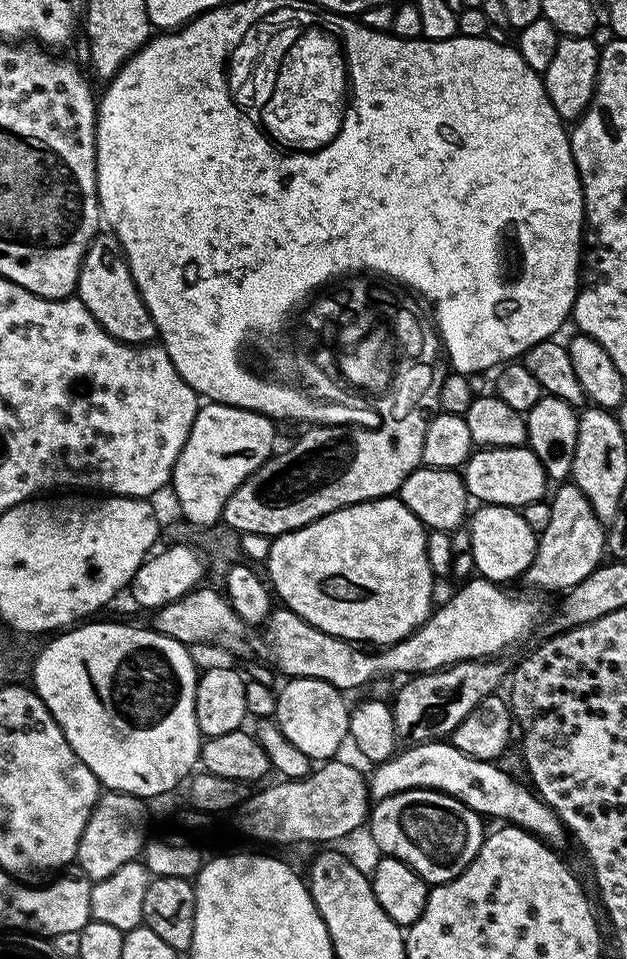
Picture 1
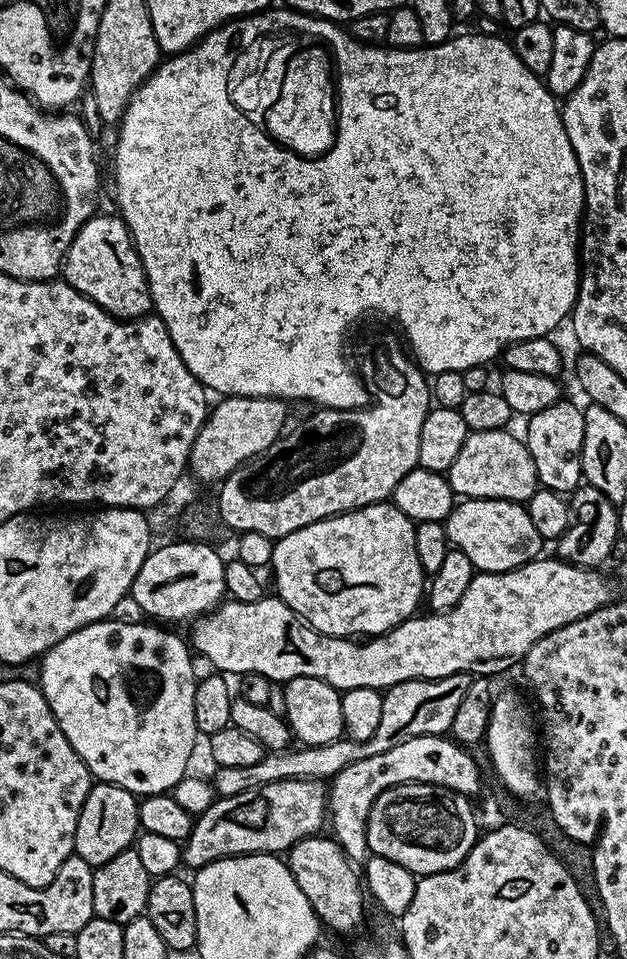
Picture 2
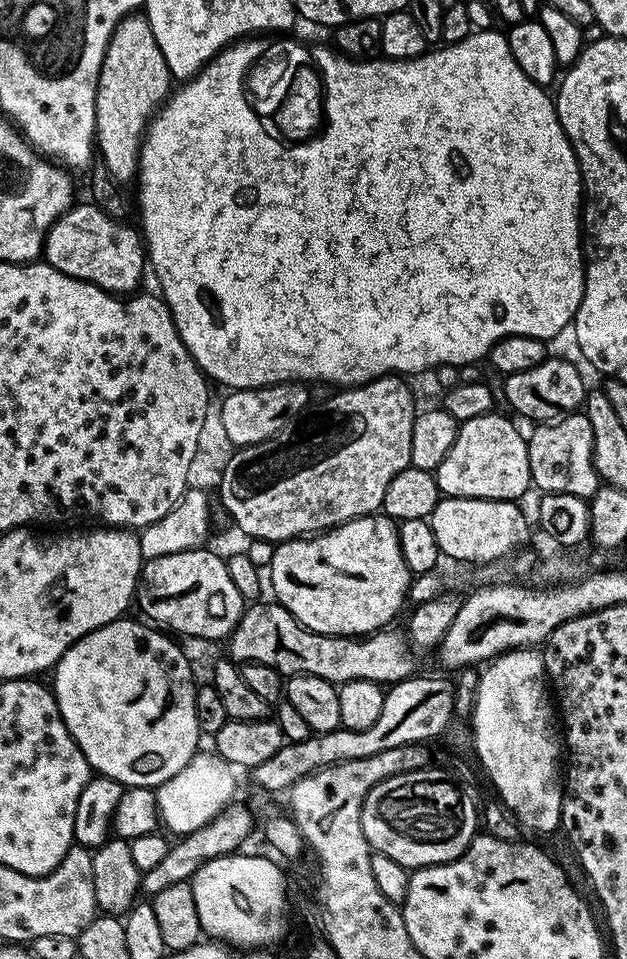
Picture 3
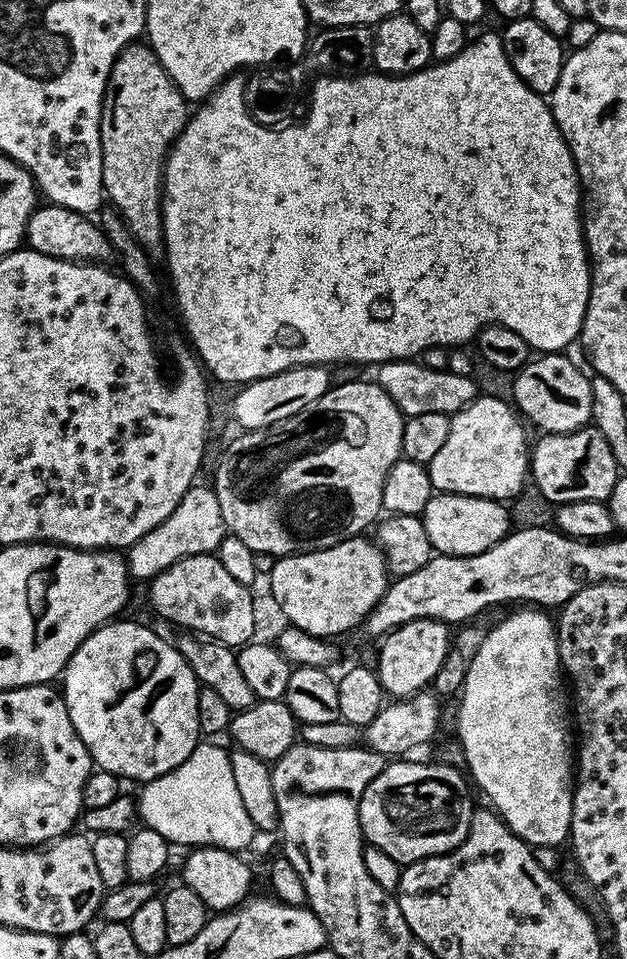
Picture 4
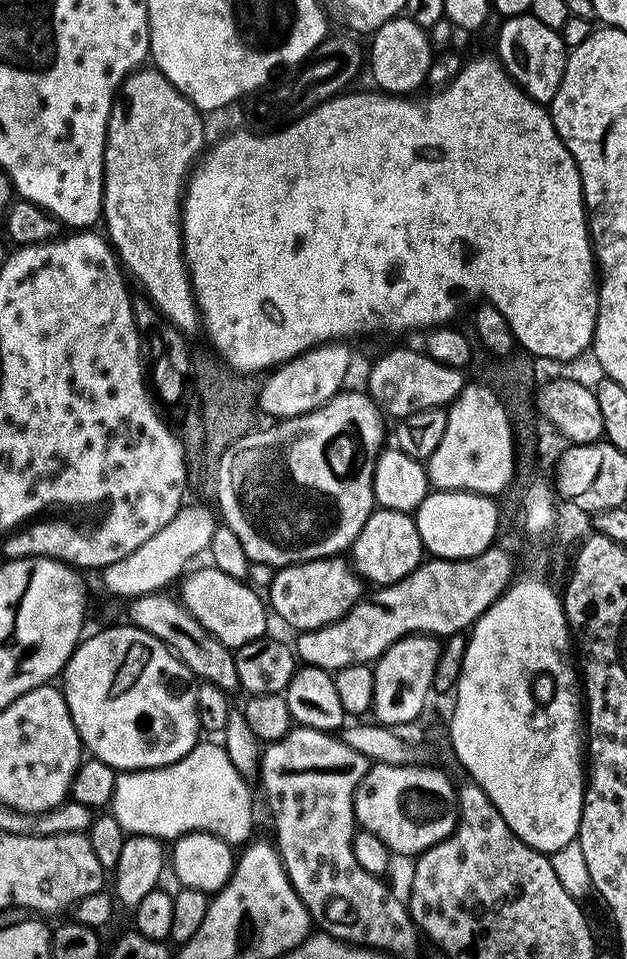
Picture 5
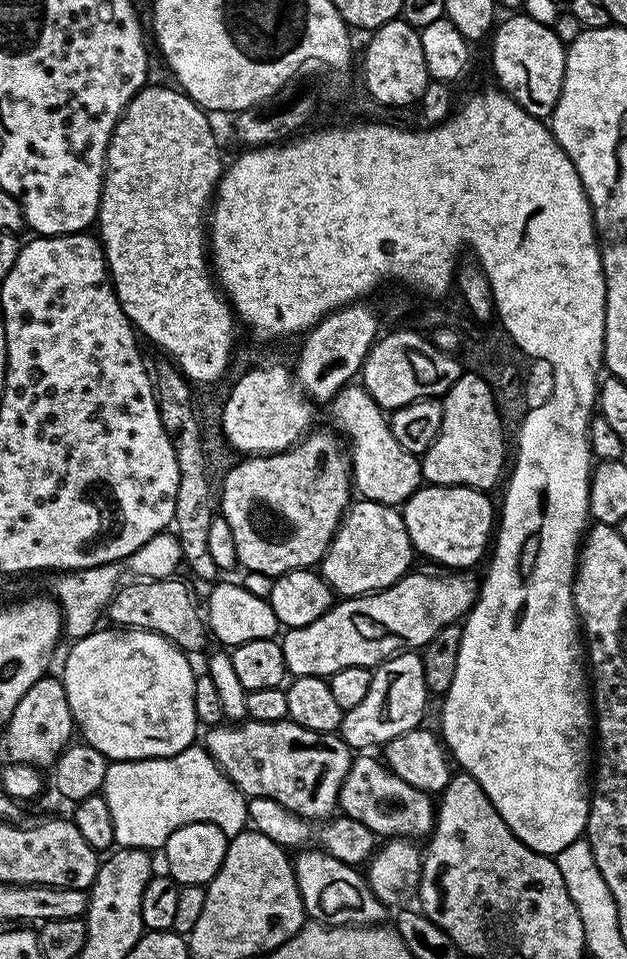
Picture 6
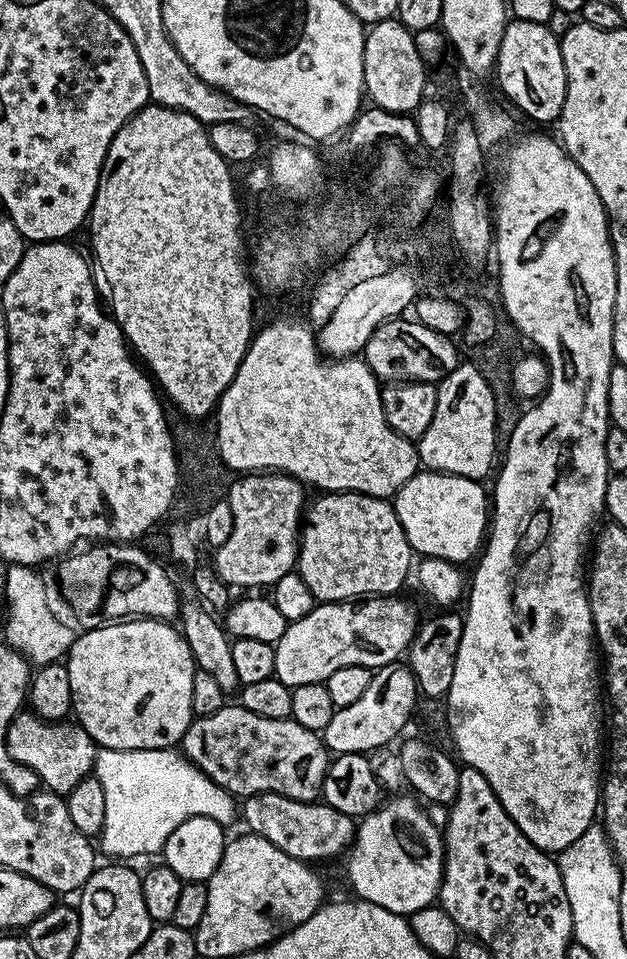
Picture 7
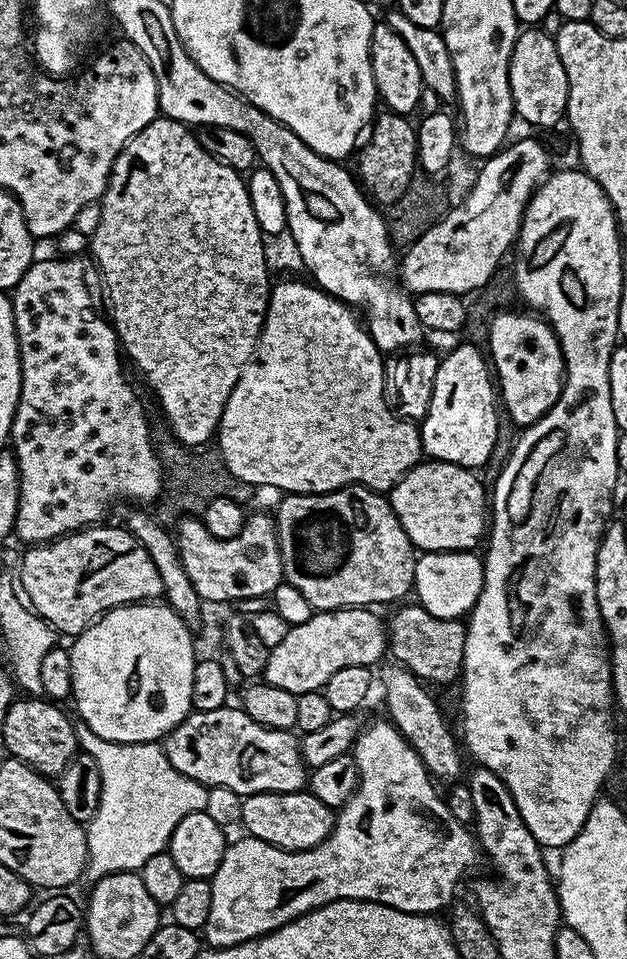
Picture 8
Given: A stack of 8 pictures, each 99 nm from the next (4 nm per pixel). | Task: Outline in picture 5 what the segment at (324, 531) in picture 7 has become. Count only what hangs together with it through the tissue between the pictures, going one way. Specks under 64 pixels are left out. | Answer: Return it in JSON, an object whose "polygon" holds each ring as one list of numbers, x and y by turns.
{"polygon":[[377,507,370,514,370,518,366,518,366,526,362,526,358,538,350,549,350,563,356,569,357,576,360,577,361,581,368,583,369,580,372,586,393,584,406,578,421,564,425,556,424,543,418,534,415,515,382,507]]}

